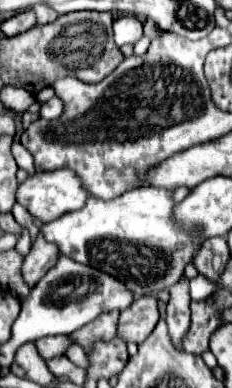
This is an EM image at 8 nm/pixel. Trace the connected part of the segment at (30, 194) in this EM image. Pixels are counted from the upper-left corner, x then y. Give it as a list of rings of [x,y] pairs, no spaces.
[[[68,168],[32,174],[24,182],[20,182],[18,190],[16,190],[16,202],[22,204],[40,222],[50,222],[50,220],[56,220],[58,216],[62,216],[64,212],[78,210],[78,208],[82,208],[82,204],[86,204],[86,200],[88,200],[86,190],[82,188],[78,176],[74,176],[74,172],[70,172]]]

